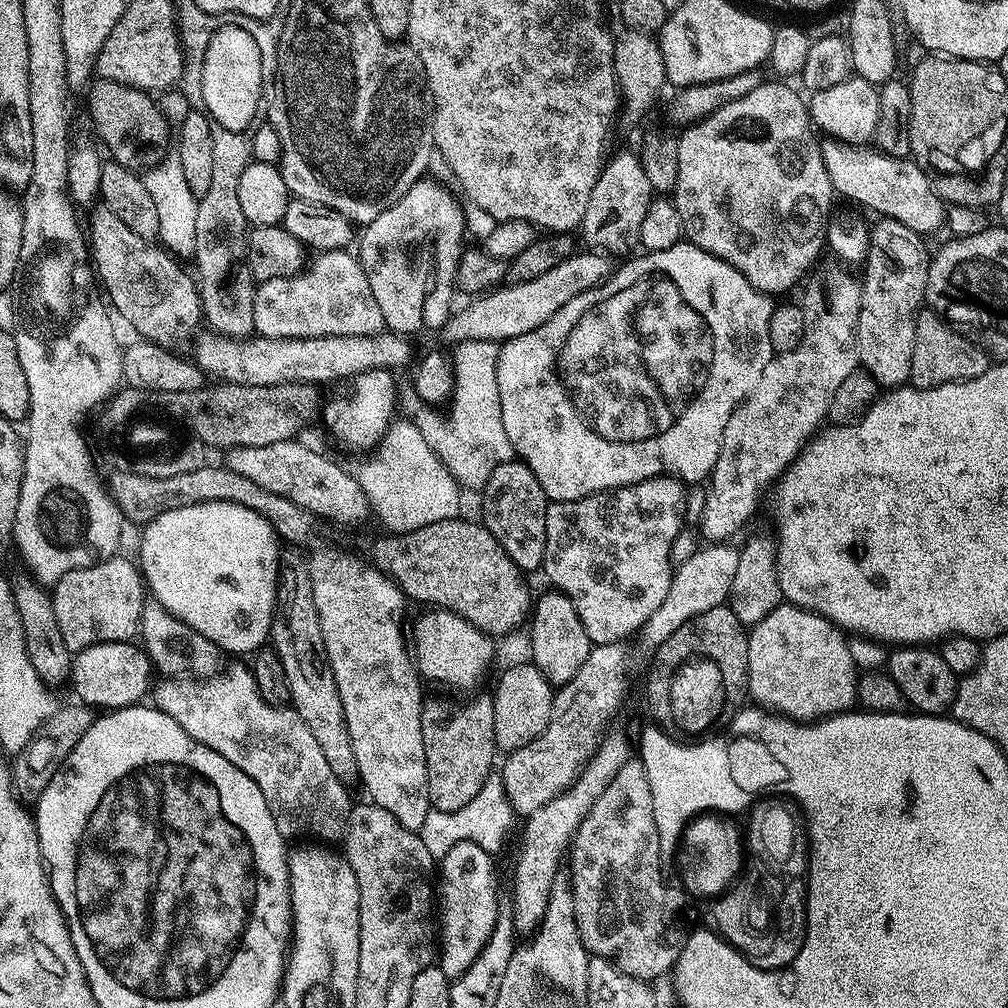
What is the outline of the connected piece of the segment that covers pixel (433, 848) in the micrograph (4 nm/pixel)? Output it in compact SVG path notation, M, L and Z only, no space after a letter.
M493 774L482 782L482 790L462 806L462 810L453 812L438 812L430 810L426 814L426 822L422 822L419 833L426 850L430 850L433 861L439 862L458 842L472 842L482 846L489 854L497 854L504 848L504 839L512 832L514 813L505 796L504 783L498 774Z

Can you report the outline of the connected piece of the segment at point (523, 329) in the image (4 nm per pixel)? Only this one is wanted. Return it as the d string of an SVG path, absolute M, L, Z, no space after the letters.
M591 250L577 251L570 258L566 258L566 262L558 262L558 266L554 266L554 270L549 270L547 274L541 274L538 278L534 278L534 282L522 282L521 284L504 284L495 290L489 290L483 294L477 295L469 302L465 308L460 308L448 321L444 324L440 336L449 346L455 346L462 342L470 342L471 340L495 340L503 342L526 334L530 330L538 330L538 326L542 326L542 322L546 322L558 310L570 302L570 298L574 298L578 294L595 287L609 275L610 264L609 257Z

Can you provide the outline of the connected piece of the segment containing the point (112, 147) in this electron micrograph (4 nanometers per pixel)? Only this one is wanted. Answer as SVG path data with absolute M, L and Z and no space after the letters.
M93 79L87 85L88 112L98 135L109 148L111 159L127 166L151 148L160 148L168 140L170 121L164 117L159 103L142 88L131 88L129 84L113 80Z

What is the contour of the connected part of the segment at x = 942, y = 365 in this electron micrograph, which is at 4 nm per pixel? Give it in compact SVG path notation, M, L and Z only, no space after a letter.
M921 310L916 315L916 329L914 330L914 350L910 361L908 379L913 388L937 388L943 384L962 382L970 378L978 378L990 366L990 357L975 339L967 340L960 332L955 332L936 312Z

